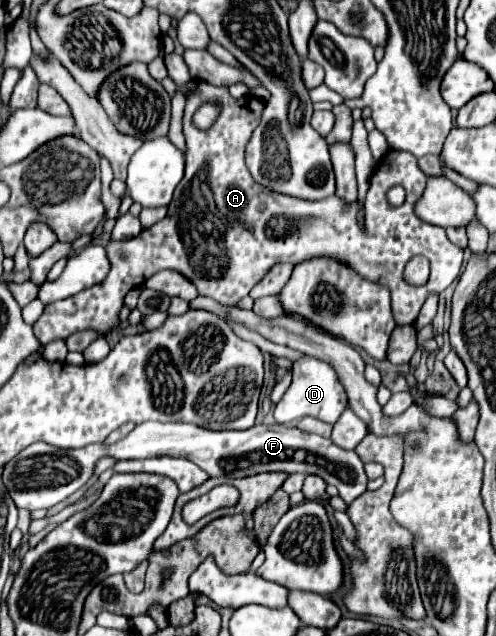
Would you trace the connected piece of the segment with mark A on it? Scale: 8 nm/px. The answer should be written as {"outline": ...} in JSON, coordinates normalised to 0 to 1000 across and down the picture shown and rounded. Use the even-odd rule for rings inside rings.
{"outline":[[[393,126],[393,142],[377,148],[369,179],[369,211],[377,220],[373,277],[353,296],[337,340],[264,377],[216,384],[224,428],[208,447],[192,447],[143,469],[91,481],[91,491],[67,509],[67,522],[83,541],[115,531],[131,535],[171,516],[204,522],[228,519],[248,481],[248,465],[337,421],[393,443],[405,465],[470,481],[494,469],[554,415],[583,412],[599,418],[603,412],[643,403],[671,406],[732,437],[784,453],[800,513],[833,509],[865,462],[889,462],[925,434],[933,390],[901,374],[897,358],[857,352],[833,333],[833,321],[845,305],[853,305],[861,283],[833,242],[784,236],[756,261],[744,280],[744,302],[732,314],[732,358],[720,349],[720,314],[692,318],[683,308],[671,308],[623,318],[546,302],[518,289],[494,261],[490,239],[502,211],[522,198],[530,167],[534,160],[522,154],[490,151],[474,157],[458,135]],[[417,157],[442,157],[450,170],[421,204],[397,204],[385,195],[385,182],[393,170]],[[792,292],[813,292],[821,302],[808,324],[788,324],[780,314],[780,299]],[[833,403],[857,403],[869,412],[869,434],[853,450],[829,450],[813,437],[817,415]]]}

